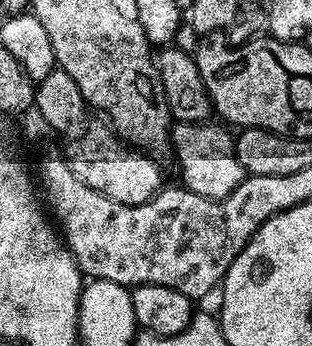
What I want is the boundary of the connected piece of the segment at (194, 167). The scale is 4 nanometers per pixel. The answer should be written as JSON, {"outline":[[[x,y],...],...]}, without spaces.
{"outline":[[[202,122],[199,124],[178,123],[171,132],[171,149],[177,155],[177,164],[181,167],[180,180],[184,187],[190,188],[195,194],[203,194],[207,198],[221,200],[239,182],[245,179],[245,167],[239,162],[235,151],[235,140],[228,136],[220,123]]]}

